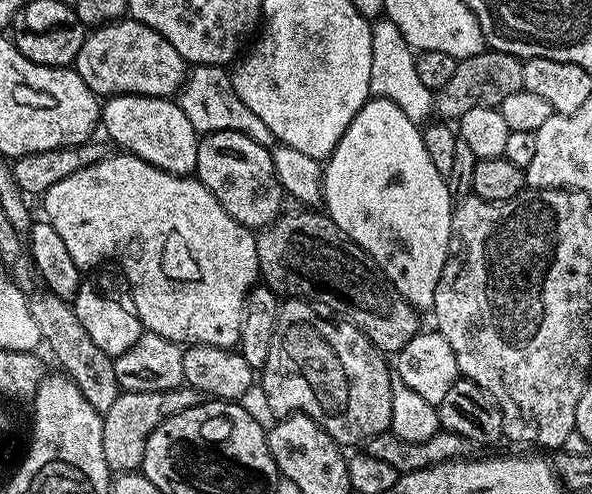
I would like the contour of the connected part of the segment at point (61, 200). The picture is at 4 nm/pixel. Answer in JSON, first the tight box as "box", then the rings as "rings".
{"box":[40,153,259,348],"rings":[[[110,153],[98,163],[88,165],[72,173],[70,177],[64,177],[62,181],[56,181],[56,185],[52,185],[52,189],[48,189],[45,195],[41,196],[40,203],[46,210],[45,218],[56,229],[56,233],[60,233],[64,246],[68,248],[68,254],[72,261],[76,261],[78,267],[89,269],[96,266],[101,259],[118,259],[127,281],[130,282],[130,295],[134,298],[132,310],[149,334],[159,335],[179,345],[203,343],[213,347],[237,348],[242,328],[242,313],[246,309],[246,297],[259,278],[258,240],[251,228],[240,225],[222,208],[220,201],[216,201],[213,193],[197,177],[173,175],[148,165],[148,161],[129,153]]]}

